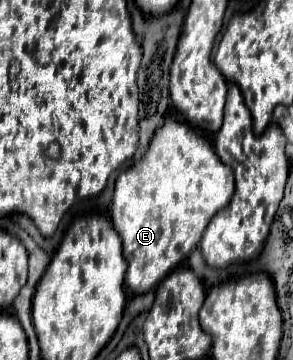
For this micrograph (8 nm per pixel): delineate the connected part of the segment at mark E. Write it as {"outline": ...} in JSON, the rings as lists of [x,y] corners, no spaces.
{"outline":[[[167,119],[147,149],[145,157],[131,169],[123,171],[115,183],[111,201],[111,221],[119,237],[123,239],[123,257],[127,261],[125,287],[133,293],[147,293],[155,289],[185,257],[197,247],[205,227],[213,215],[225,209],[235,193],[235,177],[231,167],[225,167],[215,155],[211,143],[195,133],[187,123]]]}

